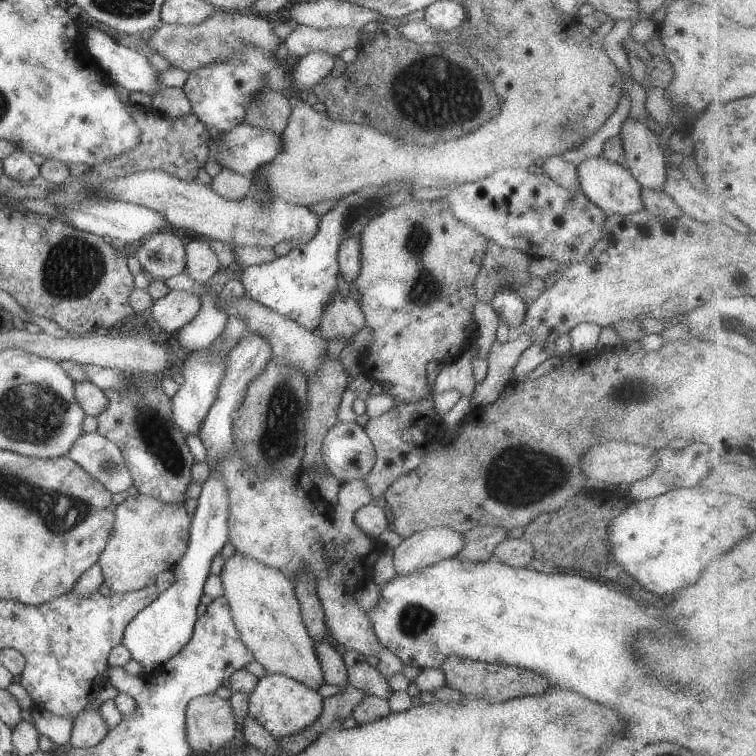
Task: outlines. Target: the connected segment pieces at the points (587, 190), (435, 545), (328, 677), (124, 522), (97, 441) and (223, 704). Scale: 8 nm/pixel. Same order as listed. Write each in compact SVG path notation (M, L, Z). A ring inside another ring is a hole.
M600 155L587 156L576 166L576 171L578 174L578 190L591 203L598 206L606 216L628 215L643 209L641 186L624 165L609 162Z
M427 527L405 537L392 550L397 575L414 573L440 560L454 557L464 547L462 533L449 527Z
M325 638L320 641L312 640L312 643L322 670L324 683L343 687L347 685L346 668L338 651Z
M141 493L129 495L116 505L110 536L96 560L110 592L135 592L155 582L159 572L171 571L186 551L191 519L183 502L164 503Z
M81 433L65 456L75 461L109 492L120 492L132 485L122 454L114 442L97 433Z
M214 694L192 698L185 709L185 738L192 752L211 755L223 749L236 733L228 699Z

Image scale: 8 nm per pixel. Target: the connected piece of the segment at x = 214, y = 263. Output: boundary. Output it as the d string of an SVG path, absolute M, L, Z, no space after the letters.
M187 236L184 251L186 261L182 272L198 283L205 283L220 268L217 255L208 247L207 241L203 238Z

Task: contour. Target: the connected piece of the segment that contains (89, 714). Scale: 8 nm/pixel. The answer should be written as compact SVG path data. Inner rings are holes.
M85 708L72 720L68 744L71 748L89 748L101 742L108 732L108 726L97 708Z

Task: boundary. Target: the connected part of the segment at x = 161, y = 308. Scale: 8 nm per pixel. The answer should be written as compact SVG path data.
M170 289L167 294L153 302L150 311L162 334L170 338L182 326L191 322L200 308L200 300L196 294Z

